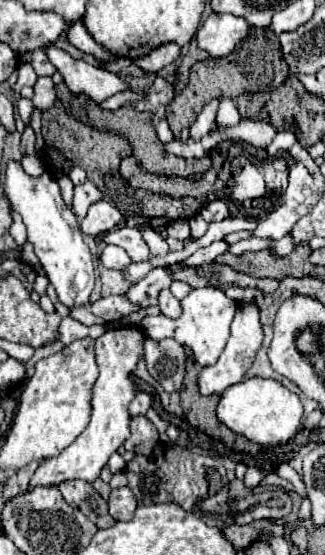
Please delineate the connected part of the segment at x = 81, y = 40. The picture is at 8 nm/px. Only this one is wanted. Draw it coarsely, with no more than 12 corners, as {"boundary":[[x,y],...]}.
{"boundary":[[81,21],[69,27],[71,45],[103,61],[115,59],[91,39]]}

